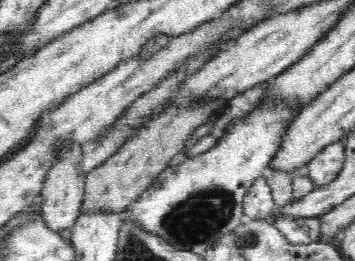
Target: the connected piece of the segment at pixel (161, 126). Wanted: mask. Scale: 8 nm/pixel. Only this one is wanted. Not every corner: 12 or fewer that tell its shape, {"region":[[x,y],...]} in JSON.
{"region":[[222,102],[172,108],[89,170],[78,216],[120,215]]}

